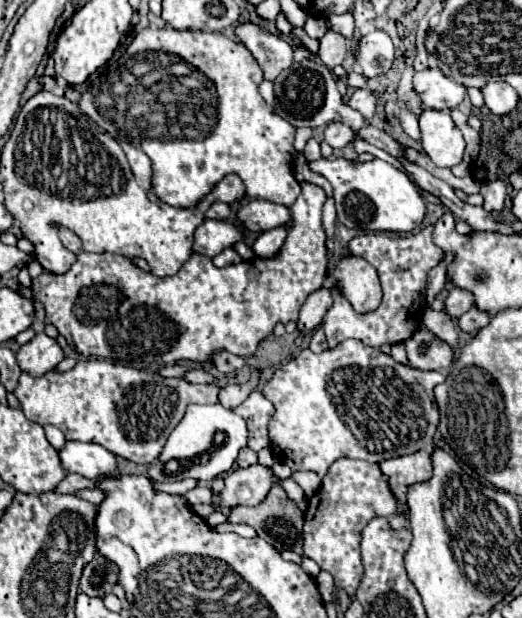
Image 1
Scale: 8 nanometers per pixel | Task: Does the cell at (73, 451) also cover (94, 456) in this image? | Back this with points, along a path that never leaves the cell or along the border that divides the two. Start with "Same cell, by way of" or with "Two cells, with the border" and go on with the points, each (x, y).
Same cell, by way of (96, 451)

